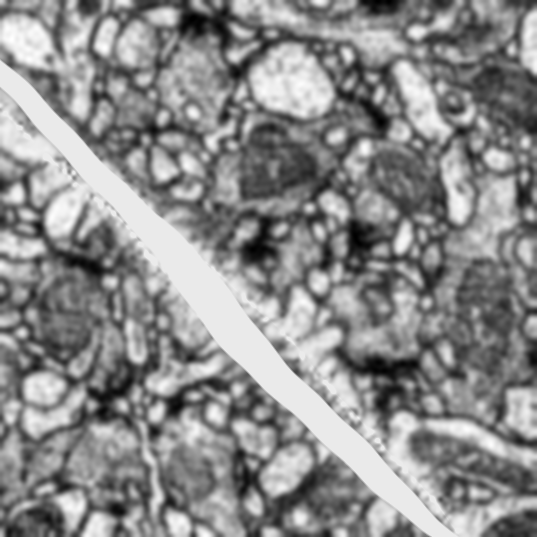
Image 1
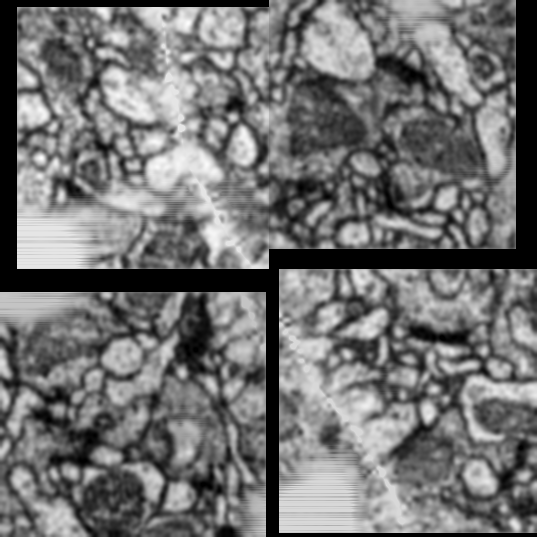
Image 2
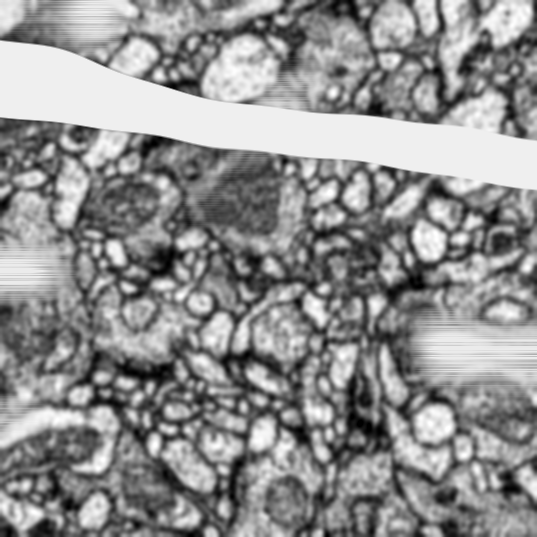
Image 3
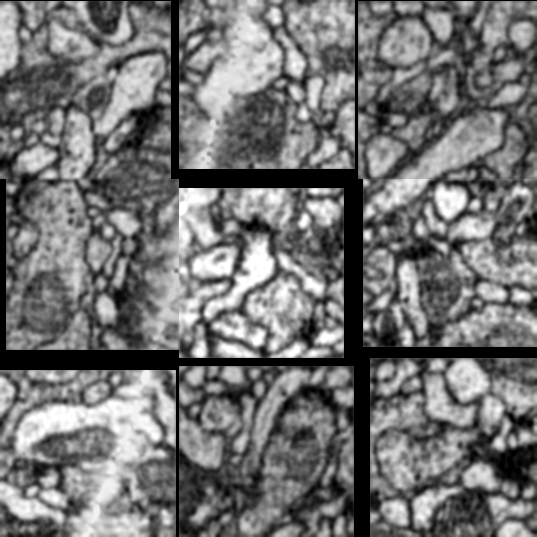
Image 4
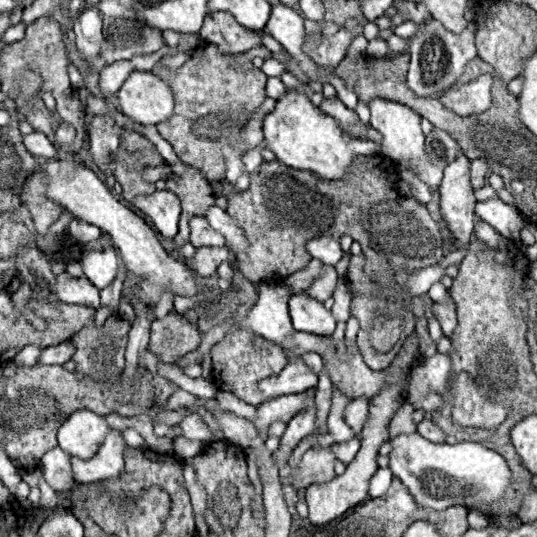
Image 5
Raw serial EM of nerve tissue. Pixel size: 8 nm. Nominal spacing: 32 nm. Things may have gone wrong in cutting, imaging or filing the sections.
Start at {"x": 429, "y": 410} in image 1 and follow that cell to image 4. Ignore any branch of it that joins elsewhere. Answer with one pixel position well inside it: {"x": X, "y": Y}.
{"x": 95, "y": 394}

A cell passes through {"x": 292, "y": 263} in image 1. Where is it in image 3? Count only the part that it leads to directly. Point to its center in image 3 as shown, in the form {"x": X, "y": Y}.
{"x": 217, "y": 281}

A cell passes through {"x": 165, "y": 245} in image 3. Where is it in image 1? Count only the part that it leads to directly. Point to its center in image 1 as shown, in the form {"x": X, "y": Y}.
{"x": 390, "y": 179}

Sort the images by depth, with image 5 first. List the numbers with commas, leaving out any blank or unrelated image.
5, 4, 2, 3, 1

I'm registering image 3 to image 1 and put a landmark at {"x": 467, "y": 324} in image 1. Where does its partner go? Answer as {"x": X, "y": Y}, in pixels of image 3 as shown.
{"x": 46, "y": 315}

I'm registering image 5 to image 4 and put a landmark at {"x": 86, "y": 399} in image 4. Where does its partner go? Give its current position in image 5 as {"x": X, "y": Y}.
{"x": 442, "y": 440}

